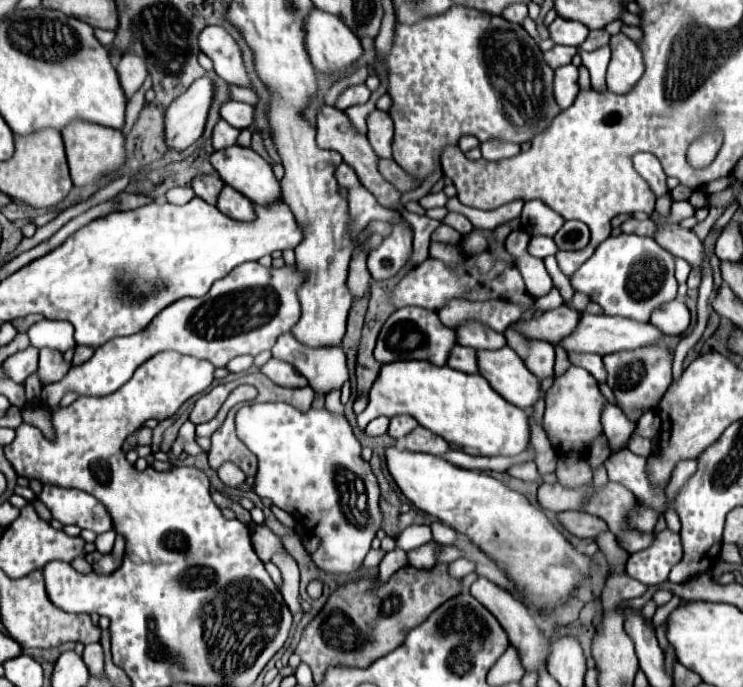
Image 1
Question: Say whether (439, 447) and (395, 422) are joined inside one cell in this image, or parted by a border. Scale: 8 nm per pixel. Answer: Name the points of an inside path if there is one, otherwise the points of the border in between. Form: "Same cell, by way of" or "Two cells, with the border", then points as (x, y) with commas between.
Two cells, with the border (400, 442), (406, 435), (410, 434), (410, 431), (416, 429), (416, 427), (418, 427), (419, 424)

